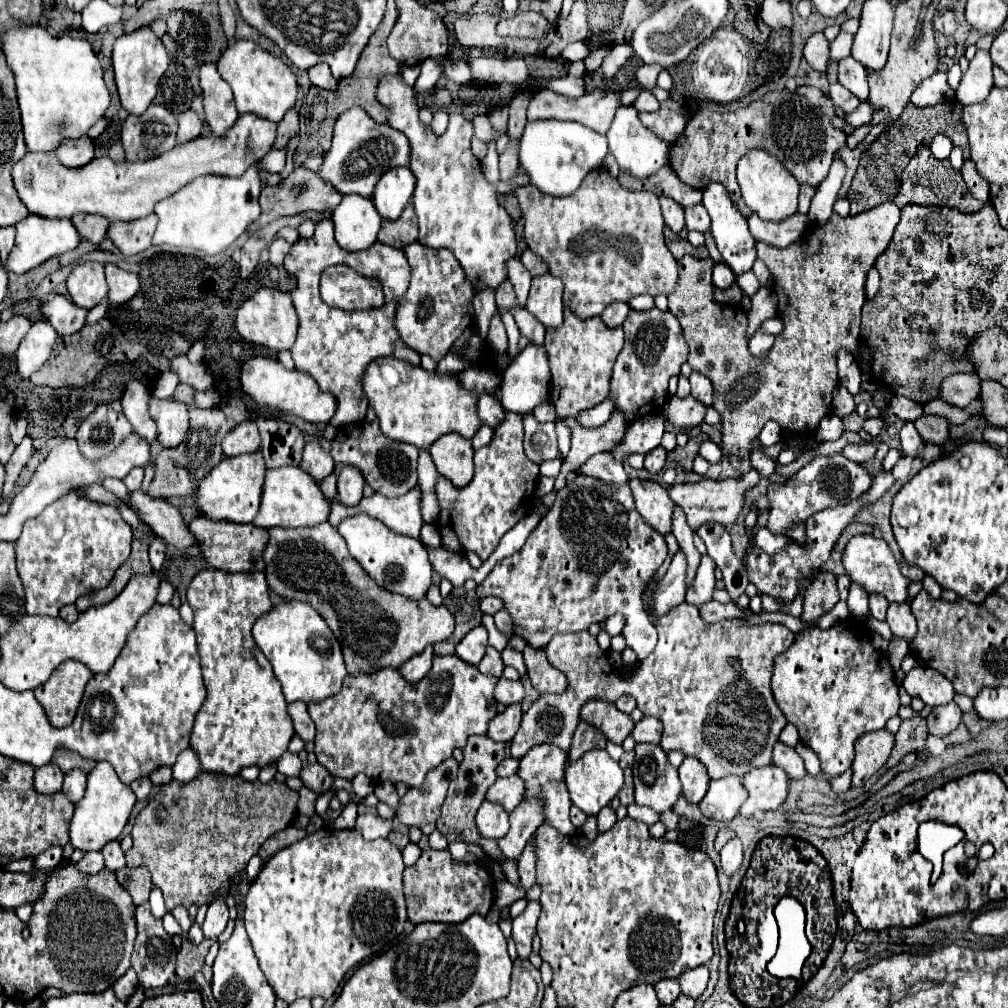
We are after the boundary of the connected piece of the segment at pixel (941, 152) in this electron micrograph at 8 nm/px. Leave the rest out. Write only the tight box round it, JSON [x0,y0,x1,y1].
[931,136,953,160]

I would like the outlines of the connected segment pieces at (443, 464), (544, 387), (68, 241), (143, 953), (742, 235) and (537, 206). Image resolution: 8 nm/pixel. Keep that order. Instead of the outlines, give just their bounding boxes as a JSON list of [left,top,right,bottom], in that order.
[[429,434,473,488],[501,344,551,414],[7,214,81,274],[131,902,177,988],[703,184,755,274],[515,168,679,318]]

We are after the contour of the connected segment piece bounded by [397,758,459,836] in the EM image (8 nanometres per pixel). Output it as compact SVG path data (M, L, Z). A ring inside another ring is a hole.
M451 758L445 760L435 772L427 774L427 780L419 790L409 788L399 800L397 818L405 826L417 826L425 836L435 830L435 822L441 816L441 806L451 780L455 780L459 764Z

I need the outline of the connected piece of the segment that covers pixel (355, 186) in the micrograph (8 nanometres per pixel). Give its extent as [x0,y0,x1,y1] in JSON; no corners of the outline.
[319,106,411,198]

